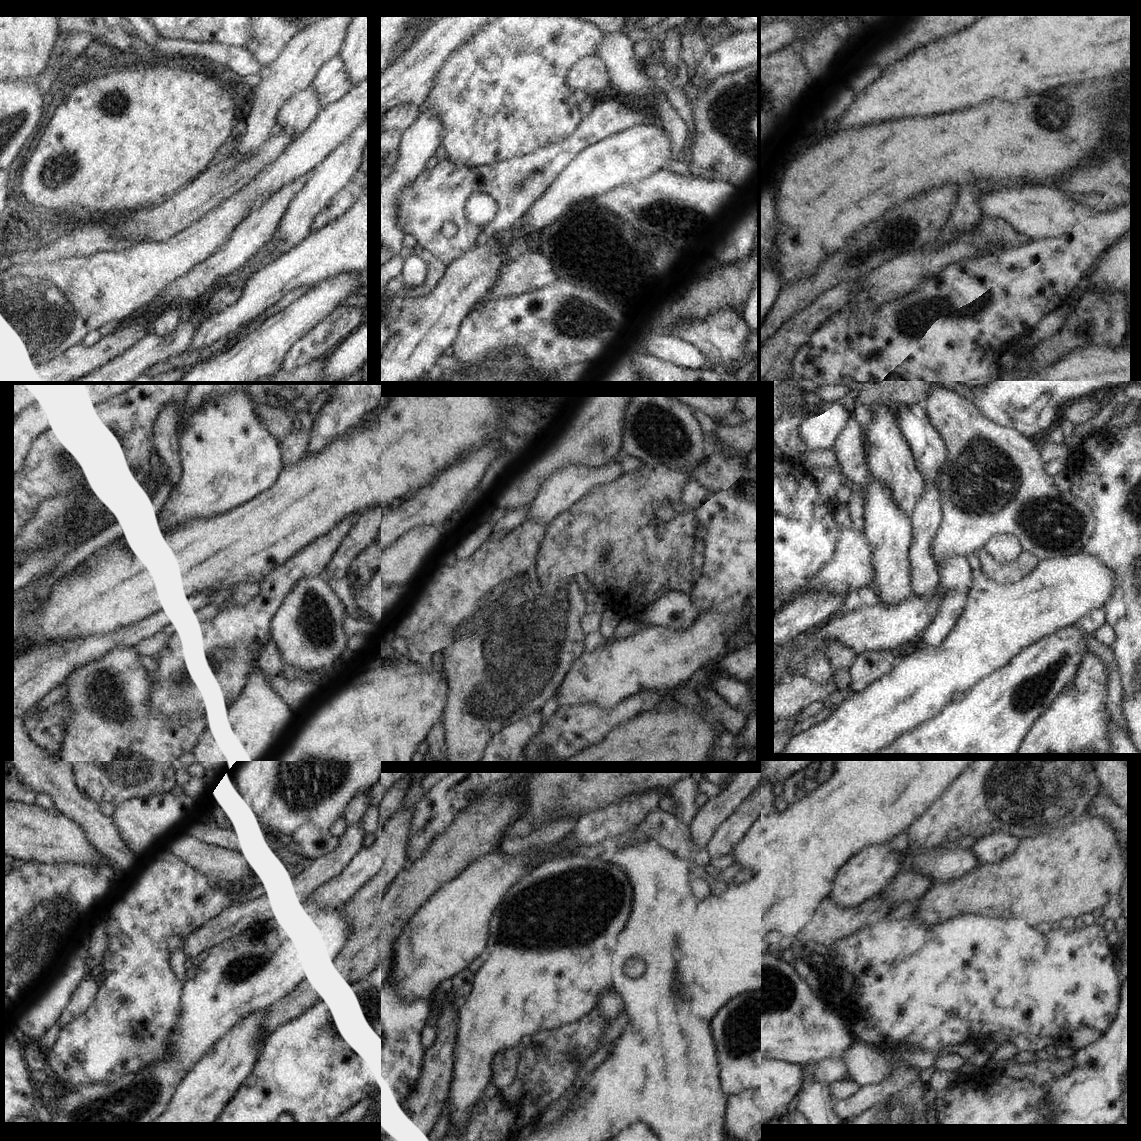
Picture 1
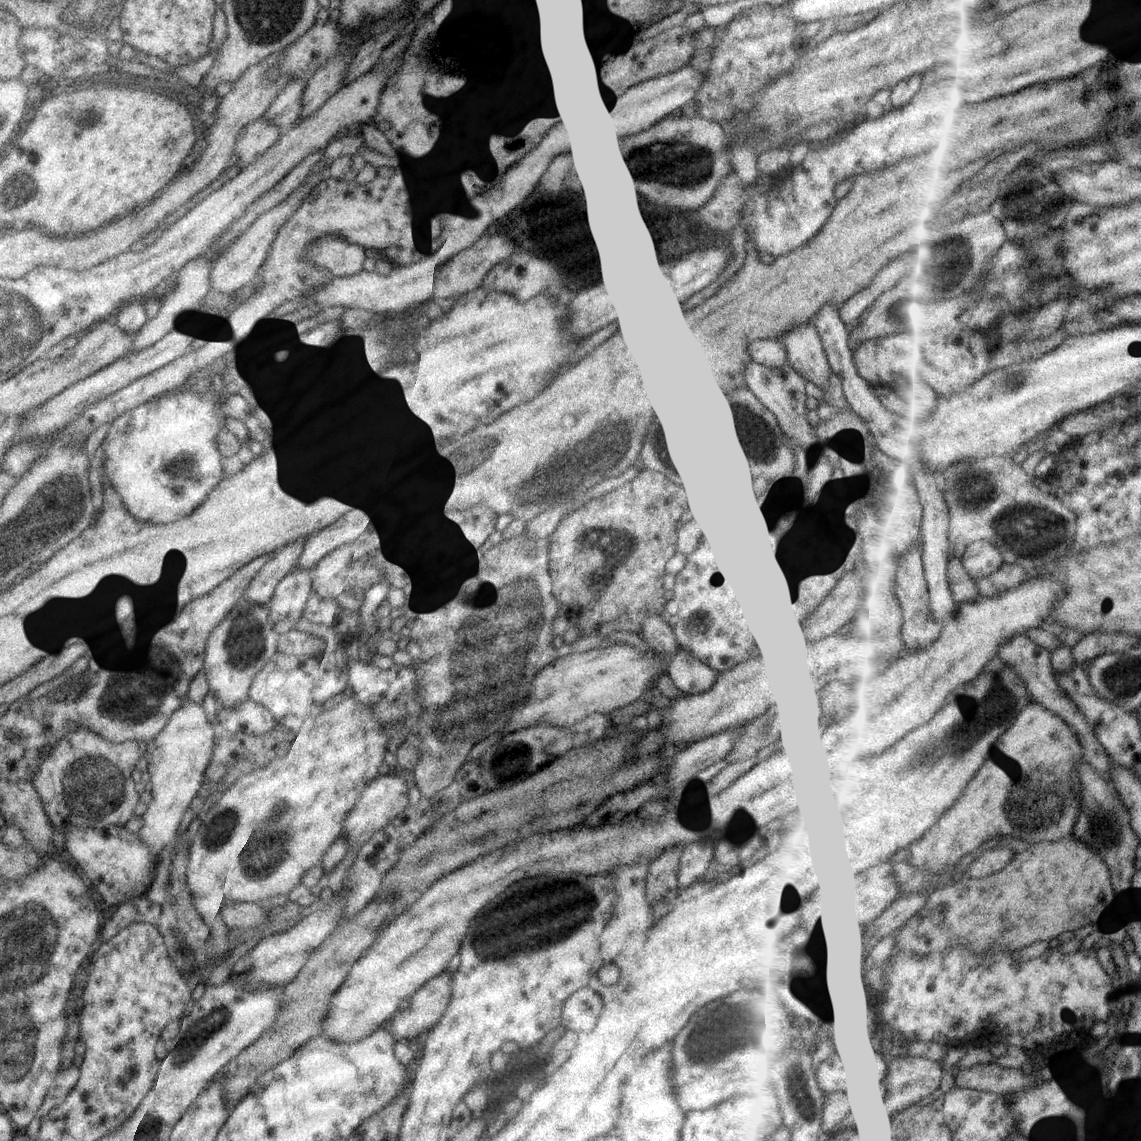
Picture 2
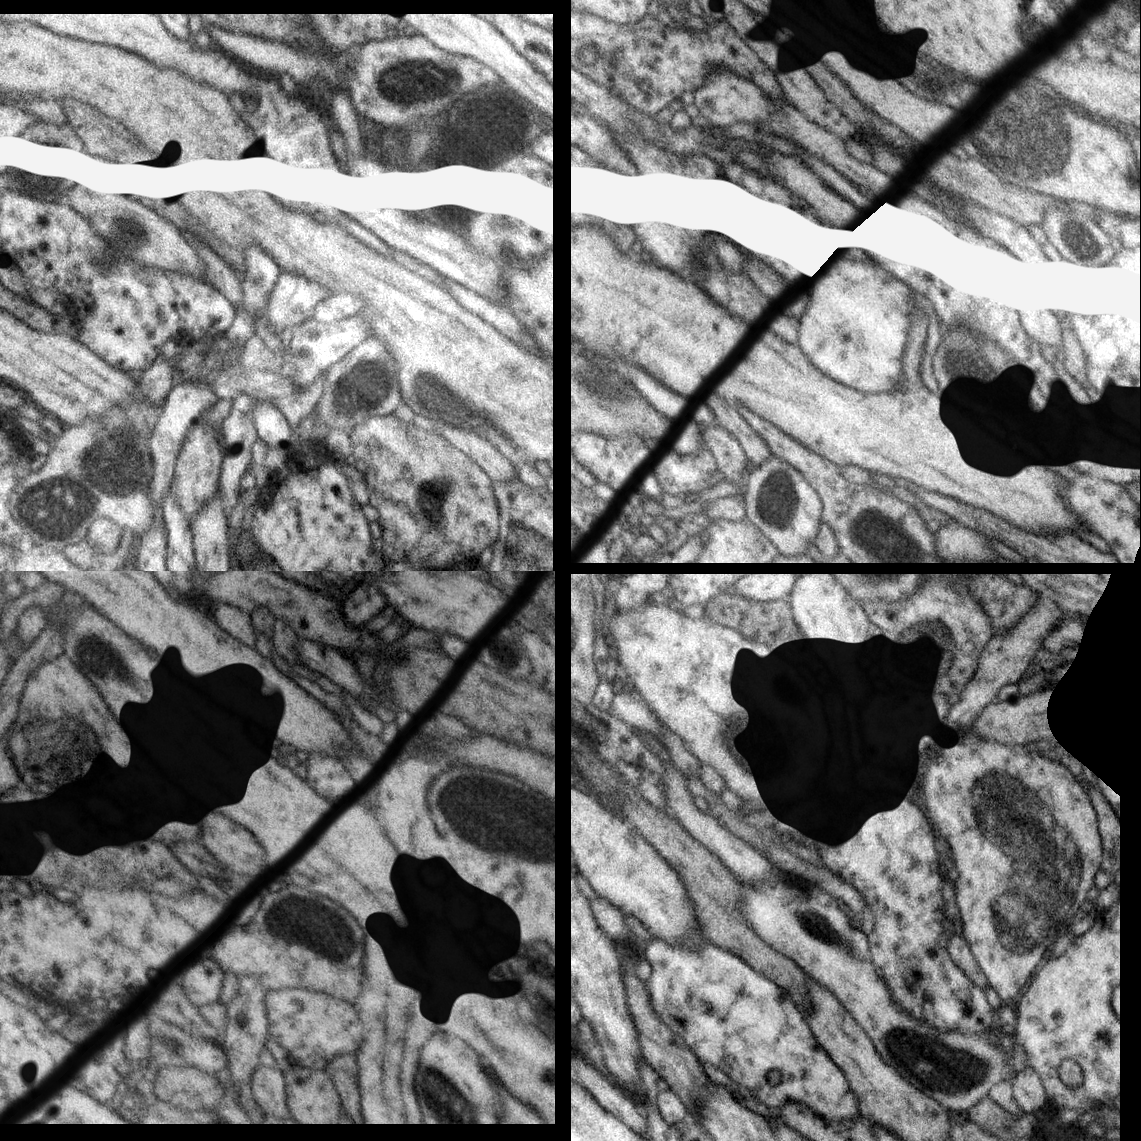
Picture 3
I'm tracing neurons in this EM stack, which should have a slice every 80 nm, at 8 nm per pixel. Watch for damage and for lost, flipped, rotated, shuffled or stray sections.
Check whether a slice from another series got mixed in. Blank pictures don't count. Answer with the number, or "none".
none

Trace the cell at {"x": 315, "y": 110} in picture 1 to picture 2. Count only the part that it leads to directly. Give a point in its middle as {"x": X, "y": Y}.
{"x": 260, "y": 136}

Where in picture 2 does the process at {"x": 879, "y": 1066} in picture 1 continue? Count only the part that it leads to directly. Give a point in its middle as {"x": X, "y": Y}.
{"x": 836, "y": 1076}

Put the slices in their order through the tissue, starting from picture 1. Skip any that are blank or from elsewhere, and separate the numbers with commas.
1, 3, 2

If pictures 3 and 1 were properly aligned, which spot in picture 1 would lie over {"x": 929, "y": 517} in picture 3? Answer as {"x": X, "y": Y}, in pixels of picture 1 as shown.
{"x": 142, "y": 652}

